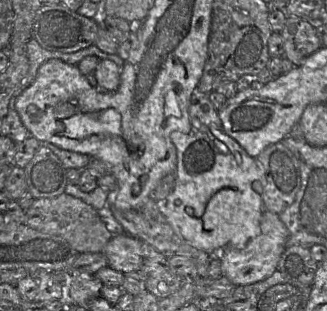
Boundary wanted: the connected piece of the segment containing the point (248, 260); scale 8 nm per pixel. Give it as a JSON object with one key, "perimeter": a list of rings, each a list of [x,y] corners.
{"perimeter":[[[264,210],[260,219],[260,234],[243,247],[226,247],[221,260],[222,275],[235,286],[260,282],[271,276],[277,269],[286,249],[289,231],[278,214]]]}

